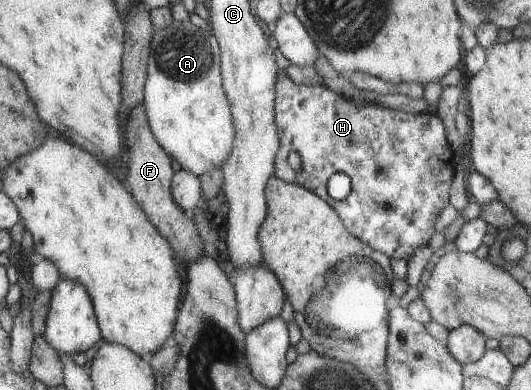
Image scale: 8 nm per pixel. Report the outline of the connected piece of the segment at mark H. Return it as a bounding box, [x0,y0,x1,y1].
[275,70,454,262]

